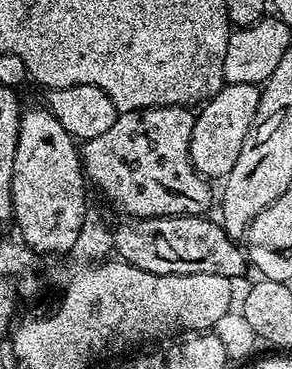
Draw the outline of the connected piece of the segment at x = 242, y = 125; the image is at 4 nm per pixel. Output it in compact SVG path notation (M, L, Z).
M226 82L222 89L197 111L190 141L190 159L196 172L203 178L222 180L232 172L232 164L236 164L236 156L240 156L240 148L244 148L244 140L254 127L254 117L261 95L258 86Z

